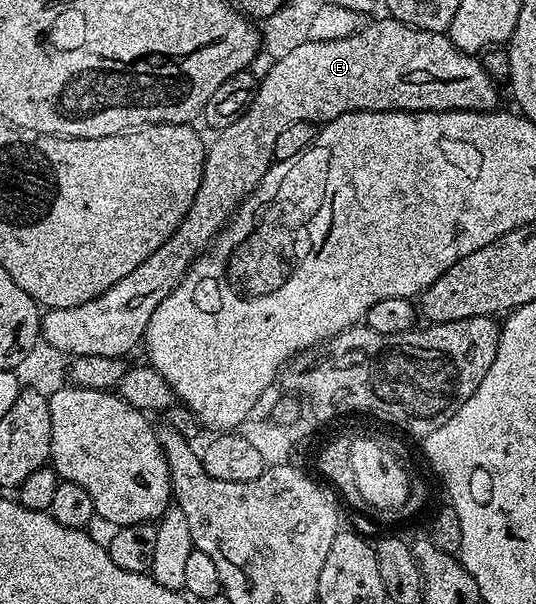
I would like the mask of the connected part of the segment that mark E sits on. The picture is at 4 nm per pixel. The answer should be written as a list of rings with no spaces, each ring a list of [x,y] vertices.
[[[391,17],[383,18],[384,19],[376,19],[373,23],[365,22],[356,34],[338,37],[334,41],[318,41],[317,39],[309,38],[305,40],[302,45],[298,45],[296,49],[290,50],[290,53],[287,53],[286,56],[275,60],[275,62],[271,64],[273,67],[265,73],[264,79],[262,75],[251,103],[249,103],[247,109],[238,117],[238,121],[234,121],[234,125],[226,125],[225,127],[219,128],[217,135],[220,136],[218,136],[213,143],[210,143],[210,146],[207,148],[204,157],[204,172],[202,173],[202,181],[198,185],[196,199],[190,205],[190,209],[186,213],[182,225],[169,237],[166,241],[166,245],[162,245],[162,249],[150,253],[150,257],[146,261],[142,261],[142,265],[138,265],[138,269],[134,269],[134,273],[122,277],[122,281],[118,281],[118,285],[110,285],[110,289],[106,289],[106,293],[102,293],[98,298],[86,301],[82,305],[54,307],[45,310],[42,315],[43,342],[56,346],[68,357],[97,355],[98,357],[114,357],[115,359],[119,359],[127,356],[127,351],[132,351],[135,347],[139,348],[144,334],[146,333],[146,325],[150,325],[150,317],[154,317],[154,309],[158,309],[158,305],[162,305],[162,301],[167,295],[184,280],[184,275],[188,272],[188,266],[190,266],[199,255],[203,255],[204,252],[208,250],[212,240],[223,231],[224,224],[235,215],[236,208],[240,206],[241,201],[260,184],[262,177],[266,177],[269,167],[271,167],[274,162],[272,157],[274,153],[274,141],[278,141],[278,136],[290,125],[294,125],[298,121],[323,125],[330,122],[331,119],[337,119],[342,113],[350,113],[351,111],[491,111],[497,106],[496,89],[498,89],[498,83],[487,75],[487,71],[483,68],[479,58],[470,56],[465,53],[465,51],[459,51],[456,46],[452,44],[447,34],[438,31],[423,31],[417,27],[407,27],[405,23],[399,23],[397,19]]]

